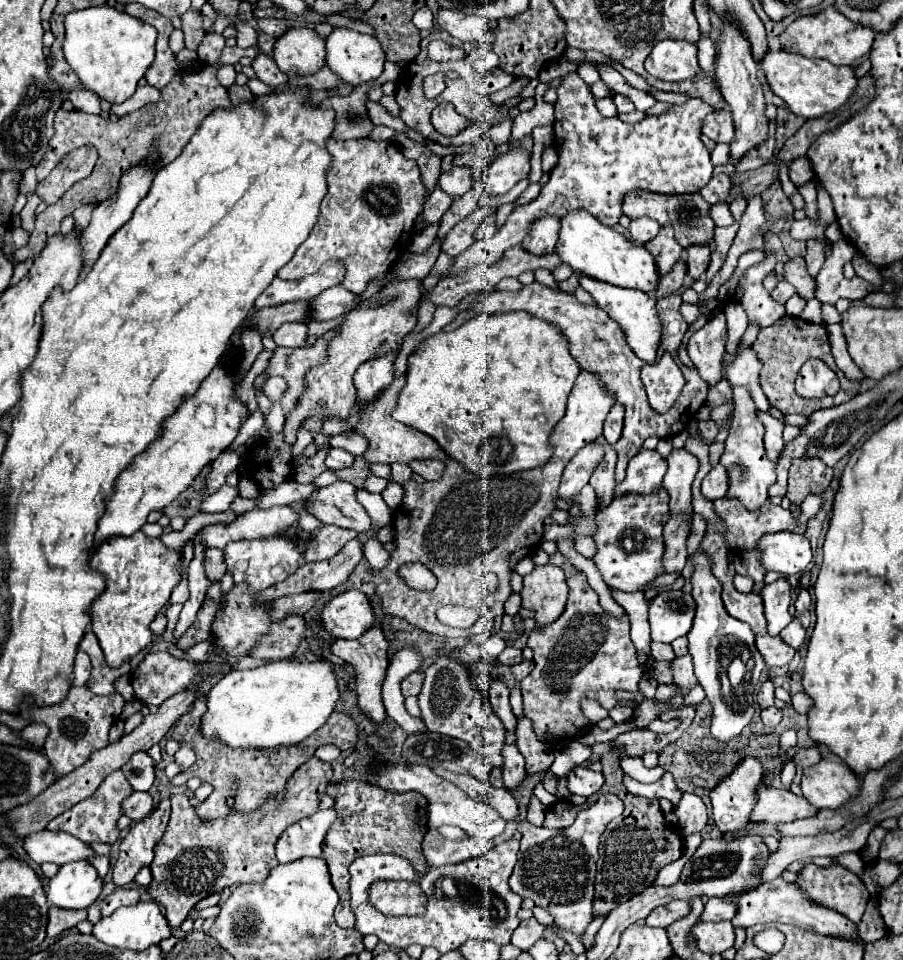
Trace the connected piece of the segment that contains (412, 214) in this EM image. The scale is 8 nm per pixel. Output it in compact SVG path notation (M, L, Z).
M330 138L326 140L326 148L332 162L326 170L328 194L320 204L318 220L294 258L276 276L300 280L318 272L326 260L338 258L348 266L344 288L362 294L368 280L384 276L400 260L400 250L406 248L414 220L422 212L426 190L418 164L404 158L394 142L376 142L372 138L336 142Z

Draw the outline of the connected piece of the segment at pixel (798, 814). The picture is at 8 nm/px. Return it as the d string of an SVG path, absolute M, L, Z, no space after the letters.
M758 788L756 806L750 812L750 822L794 822L798 818L810 818L814 812L816 808L812 808L802 796L778 788Z

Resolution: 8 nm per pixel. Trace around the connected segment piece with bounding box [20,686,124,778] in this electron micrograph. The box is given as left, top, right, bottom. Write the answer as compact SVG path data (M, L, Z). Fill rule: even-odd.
M74 686L62 704L46 706L46 708L30 708L28 704L22 704L20 716L30 718L34 722L42 722L50 728L50 734L44 744L44 752L52 768L56 770L58 778L62 778L62 774L82 766L92 752L108 744L108 730L114 724L114 720L122 714L122 708L124 708L124 700L120 694L96 696L90 692L88 686Z

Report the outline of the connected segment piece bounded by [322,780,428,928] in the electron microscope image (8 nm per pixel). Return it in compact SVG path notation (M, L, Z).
M340 780L336 784L328 784L326 794L334 798L338 818L326 832L322 842L322 858L328 864L332 886L340 894L340 902L336 906L336 924L340 928L352 928L356 918L350 910L350 862L368 854L396 854L406 858L418 876L428 872L428 864L422 854L422 840L428 830L428 802L418 792L384 792L364 784L362 780Z

